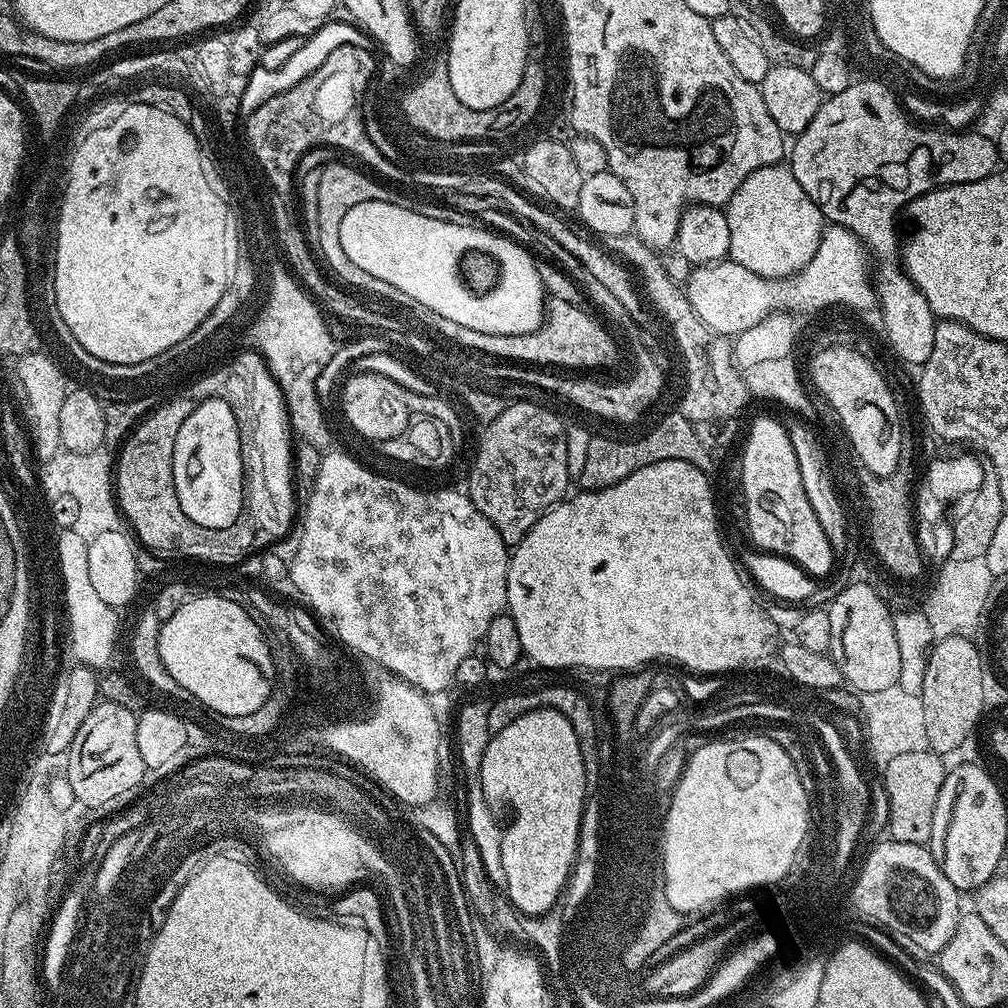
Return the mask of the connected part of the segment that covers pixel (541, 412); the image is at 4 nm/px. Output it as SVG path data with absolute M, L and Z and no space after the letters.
M511 403L483 429L466 487L476 509L490 518L494 530L509 546L520 544L545 512L565 499L569 491L566 424L550 409L524 403Z

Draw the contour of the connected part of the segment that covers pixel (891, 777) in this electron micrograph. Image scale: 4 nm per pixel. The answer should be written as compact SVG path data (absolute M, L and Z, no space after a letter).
M929 750L902 753L891 759L882 770L884 792L888 795L887 835L898 842L927 845L934 826L934 802L946 771L945 757Z

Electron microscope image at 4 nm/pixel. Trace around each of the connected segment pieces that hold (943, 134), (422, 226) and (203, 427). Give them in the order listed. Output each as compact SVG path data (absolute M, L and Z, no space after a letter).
M875 78L875 80L853 79L852 84L846 86L846 90L827 97L821 103L818 114L814 114L810 126L806 126L806 130L798 133L795 140L796 145L793 148L791 145L790 148L790 167L794 178L798 178L798 186L802 186L802 190L806 190L806 194L816 203L818 210L824 215L824 219L829 225L837 224L846 230L850 230L864 243L869 257L875 263L877 260L880 264L894 259L895 256L897 259L898 236L896 240L896 215L899 212L901 215L913 200L917 200L922 194L933 192L936 188L947 188L949 184L978 182L990 175L991 172L997 171L998 168L997 145L993 141L987 140L977 130L949 130L944 126L925 126L923 123L917 122L901 107L901 101L898 99L897 93L893 89L887 88L880 78Z
M360 204L360 208L352 209L352 216L343 224L341 244L347 256L360 262L367 272L392 280L392 284L416 296L416 300L424 300L428 308L436 308L436 312L444 312L444 316L468 324L468 328L484 328L486 335L530 334L544 321L546 293L536 273L533 253L499 232L472 222L436 224L436 220L424 220L424 216L388 208L388 204Z
M209 395L201 399L188 415L183 417L180 428L175 429L174 442L174 490L178 494L178 502L190 518L190 522L198 522L213 530L230 527L238 518L246 503L246 489L242 458L239 450L239 430L237 409L226 400Z

